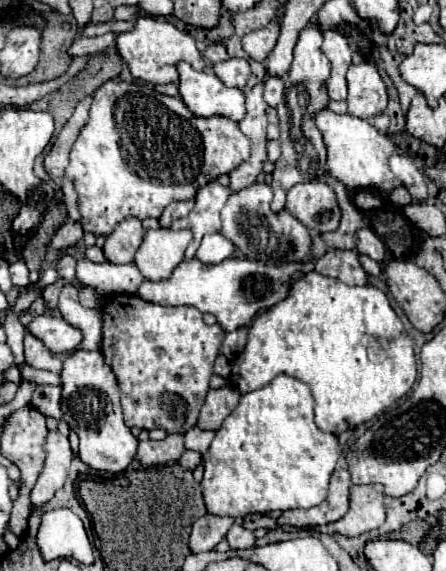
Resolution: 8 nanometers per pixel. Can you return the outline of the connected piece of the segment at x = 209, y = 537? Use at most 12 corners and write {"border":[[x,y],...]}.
{"border":[[206,514],[192,524],[190,550],[214,550],[234,518]]}

